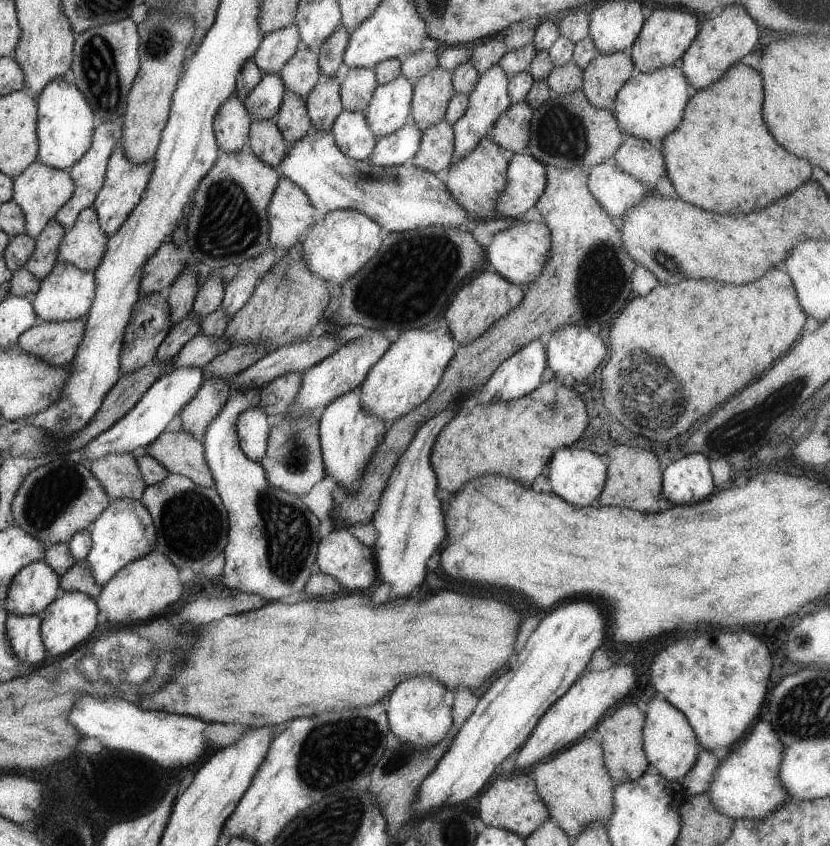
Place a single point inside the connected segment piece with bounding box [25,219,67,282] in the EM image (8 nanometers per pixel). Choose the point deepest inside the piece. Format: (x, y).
(45, 258)

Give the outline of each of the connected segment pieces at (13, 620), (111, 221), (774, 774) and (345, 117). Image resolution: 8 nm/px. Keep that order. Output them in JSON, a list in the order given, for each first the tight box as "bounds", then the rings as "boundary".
[{"bounds":[7,614,46,666],"boundary":[[[8,614],[7,636],[10,638],[11,648],[16,657],[25,666],[38,666],[46,660],[43,638],[40,638],[40,620],[36,615],[17,616]]]},{"bounds":[93,147,152,237],"boundary":[[[117,147],[114,155],[107,165],[106,182],[102,190],[95,198],[93,208],[98,210],[99,221],[102,222],[102,228],[109,237],[114,235],[130,218],[135,208],[143,200],[144,192],[150,184],[152,164],[132,164],[131,158],[127,156],[123,148]]]},{"bounds":[706,721,790,821],"boundary":[[[766,721],[754,723],[743,739],[730,749],[732,753],[728,758],[721,760],[706,794],[726,816],[761,821],[790,800],[789,792],[779,777],[784,743],[774,726]]]},{"bounds":[331,110,378,159],"boundary":[[[344,110],[331,129],[338,148],[345,156],[363,159],[370,157],[378,142],[363,113]]]}]

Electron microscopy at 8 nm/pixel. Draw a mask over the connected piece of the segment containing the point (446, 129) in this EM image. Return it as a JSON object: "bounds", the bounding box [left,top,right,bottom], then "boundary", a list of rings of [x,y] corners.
{"bounds":[411,120,455,173],"boundary":[[[445,120],[422,133],[419,149],[411,163],[431,173],[448,170],[452,165],[455,136],[453,126]]]}

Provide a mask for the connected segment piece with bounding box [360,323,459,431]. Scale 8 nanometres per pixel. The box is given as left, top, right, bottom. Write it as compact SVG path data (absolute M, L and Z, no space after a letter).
M444 323L434 331L408 329L400 332L398 340L389 345L382 359L370 368L360 386L364 412L380 416L388 431L393 422L432 396L458 346Z

